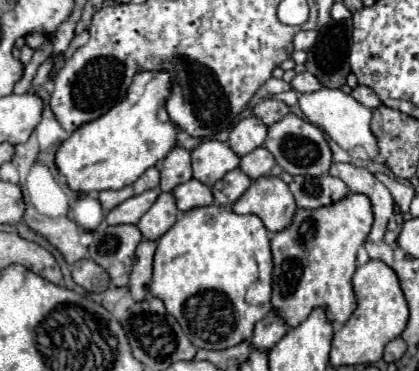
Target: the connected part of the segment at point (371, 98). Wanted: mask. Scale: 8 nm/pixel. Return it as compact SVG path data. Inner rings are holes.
M358 85L356 89L352 89L352 97L356 99L356 101L360 101L364 107L368 107L368 109L374 109L374 107L378 107L382 101L378 99L378 95L370 89L370 87L364 87L364 85Z

